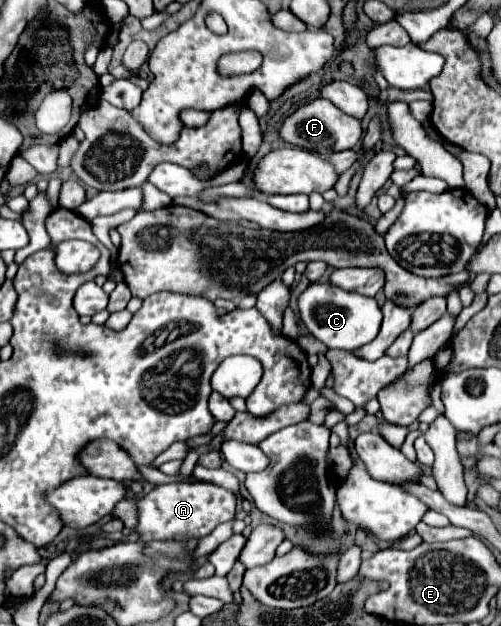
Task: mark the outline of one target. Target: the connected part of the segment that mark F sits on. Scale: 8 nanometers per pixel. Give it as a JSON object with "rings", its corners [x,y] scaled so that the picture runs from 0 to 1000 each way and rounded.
{"rings":[[[637,155],[625,161],[613,161],[609,168],[601,168],[593,174],[593,181],[585,181],[581,187],[573,187],[561,200],[561,222],[573,228],[585,228],[593,235],[629,241],[629,244],[653,244],[653,241],[689,241],[701,238],[717,228],[721,222],[721,193],[685,181],[681,174],[673,174],[661,161]]]}

